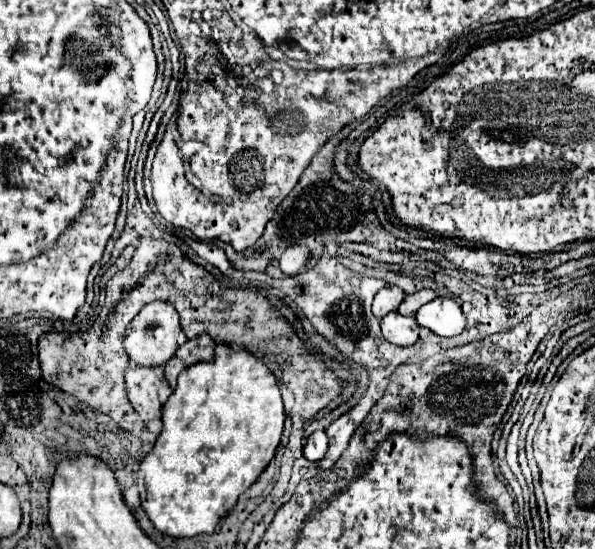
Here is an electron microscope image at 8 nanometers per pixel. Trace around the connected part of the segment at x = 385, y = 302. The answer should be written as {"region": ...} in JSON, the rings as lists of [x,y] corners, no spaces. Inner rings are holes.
{"region":[[[386,286],[386,288],[382,288],[378,294],[376,294],[376,298],[374,298],[374,304],[372,304],[372,314],[380,320],[380,318],[384,318],[388,312],[394,312],[398,306],[400,306],[400,302],[402,302],[402,298],[404,298],[406,294],[400,290],[400,288],[390,288],[390,286]]]}

